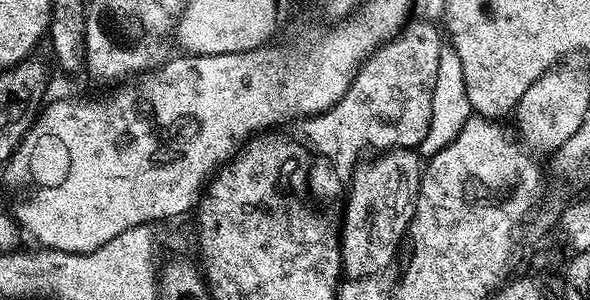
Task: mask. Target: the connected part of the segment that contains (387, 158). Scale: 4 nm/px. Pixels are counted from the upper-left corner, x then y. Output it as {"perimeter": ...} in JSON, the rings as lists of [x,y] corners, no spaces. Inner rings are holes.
{"perimeter":[[[393,148],[377,156],[380,157],[369,164],[358,164],[346,188],[348,205],[342,208],[340,262],[343,275],[354,280],[379,276],[387,269],[384,267],[400,248],[400,239],[408,236],[408,225],[414,218],[420,193],[422,157],[419,151]]]}

